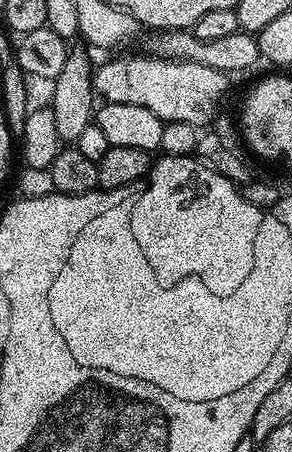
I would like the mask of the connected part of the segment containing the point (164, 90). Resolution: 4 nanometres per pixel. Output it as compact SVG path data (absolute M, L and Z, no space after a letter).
M145 53L145 55L132 55L129 59L112 59L109 63L104 63L95 68L92 76L92 89L93 92L101 100L109 103L121 103L122 105L142 105L142 109L150 109L150 113L154 113L154 117L164 120L165 123L188 123L191 127L200 129L203 128L203 123L208 123L216 115L216 110L220 107L220 102L224 99L224 94L228 91L228 83L226 80L225 72L218 69L210 69L210 65L198 65L197 63L183 63L181 59L161 59L151 53Z

